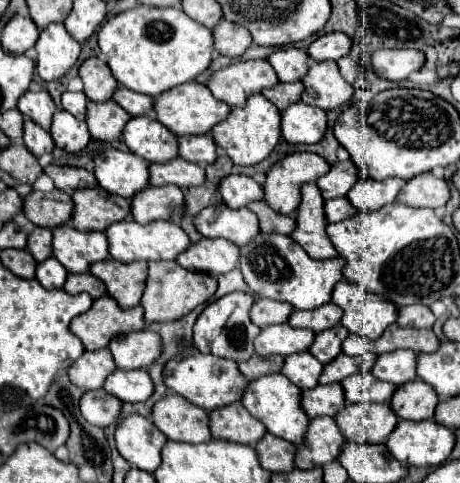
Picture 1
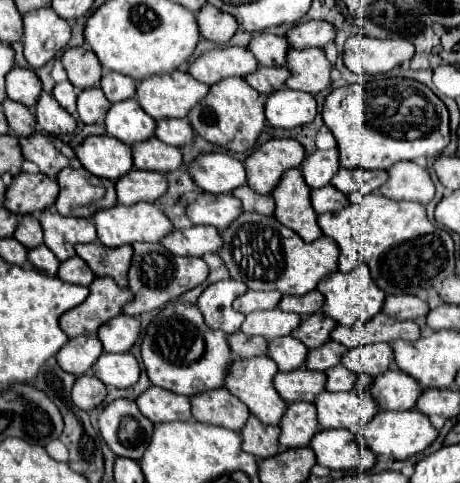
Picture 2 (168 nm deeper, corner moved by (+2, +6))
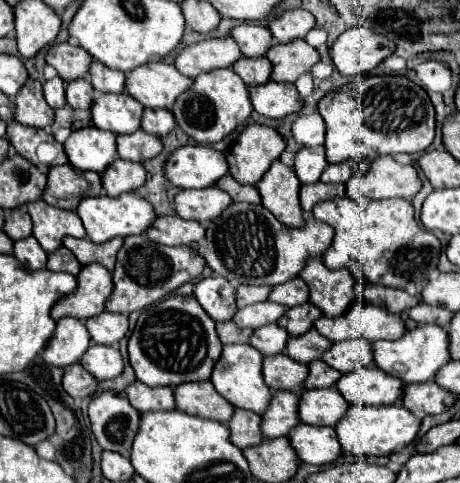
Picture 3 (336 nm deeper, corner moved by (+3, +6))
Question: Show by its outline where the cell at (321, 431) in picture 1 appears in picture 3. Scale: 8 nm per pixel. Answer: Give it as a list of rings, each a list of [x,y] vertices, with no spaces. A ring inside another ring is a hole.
[[[272,392],[268,410],[262,414],[262,436],[278,438],[288,436],[288,432],[300,422],[298,418],[298,396],[294,392]]]

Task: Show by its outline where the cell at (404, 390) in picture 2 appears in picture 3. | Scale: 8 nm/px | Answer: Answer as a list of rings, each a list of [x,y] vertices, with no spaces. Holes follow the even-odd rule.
[[[374,364],[352,370],[348,374],[342,374],[336,382],[336,390],[350,402],[350,404],[394,404],[402,398],[404,384]]]

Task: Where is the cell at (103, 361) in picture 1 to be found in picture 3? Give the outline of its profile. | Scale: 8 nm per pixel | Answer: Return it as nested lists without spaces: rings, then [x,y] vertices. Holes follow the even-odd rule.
[[[64,318],[56,322],[56,330],[42,350],[42,360],[52,366],[70,366],[82,358],[90,346],[90,336],[84,322],[76,318]]]

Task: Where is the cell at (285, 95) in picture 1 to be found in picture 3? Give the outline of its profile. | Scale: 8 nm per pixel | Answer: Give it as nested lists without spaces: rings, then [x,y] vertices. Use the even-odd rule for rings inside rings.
[[[242,56],[232,68],[244,80],[246,86],[258,86],[258,84],[266,84],[270,80],[272,64],[264,56],[262,58],[244,58]]]

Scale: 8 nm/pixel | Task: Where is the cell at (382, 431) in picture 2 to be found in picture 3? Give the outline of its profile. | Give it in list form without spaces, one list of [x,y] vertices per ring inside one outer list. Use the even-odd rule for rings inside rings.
[[[350,404],[344,418],[334,426],[342,450],[358,456],[384,456],[394,450],[400,450],[410,442],[414,442],[418,428],[420,428],[420,420],[416,420],[416,416],[408,412],[402,404],[392,404],[392,406]]]

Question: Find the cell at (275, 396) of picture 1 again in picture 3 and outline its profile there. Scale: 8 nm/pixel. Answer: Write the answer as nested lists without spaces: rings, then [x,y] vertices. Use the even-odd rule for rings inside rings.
[[[228,344],[222,350],[220,360],[214,364],[214,372],[210,376],[210,382],[214,384],[216,392],[226,398],[232,406],[252,410],[256,414],[266,412],[268,402],[270,402],[270,388],[266,386],[262,378],[262,354],[252,348],[250,344]]]

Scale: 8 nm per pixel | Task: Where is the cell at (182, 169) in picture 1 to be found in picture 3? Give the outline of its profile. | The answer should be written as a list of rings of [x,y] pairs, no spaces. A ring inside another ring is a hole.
[[[138,128],[132,134],[118,134],[116,136],[116,150],[122,160],[132,162],[144,162],[148,158],[154,158],[162,152],[162,142],[158,136],[152,136]]]

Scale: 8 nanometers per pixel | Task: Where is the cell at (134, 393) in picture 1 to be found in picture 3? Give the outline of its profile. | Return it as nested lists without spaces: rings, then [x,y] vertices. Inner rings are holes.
[[[92,344],[88,352],[80,358],[80,364],[96,378],[96,380],[106,380],[106,378],[116,378],[124,370],[122,356],[118,348],[114,346],[102,346],[102,344]]]

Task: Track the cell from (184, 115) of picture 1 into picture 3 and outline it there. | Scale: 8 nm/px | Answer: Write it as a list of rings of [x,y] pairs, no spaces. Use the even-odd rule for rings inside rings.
[[[142,64],[126,74],[126,90],[146,108],[170,110],[176,98],[192,86],[192,80],[180,74],[172,64]]]

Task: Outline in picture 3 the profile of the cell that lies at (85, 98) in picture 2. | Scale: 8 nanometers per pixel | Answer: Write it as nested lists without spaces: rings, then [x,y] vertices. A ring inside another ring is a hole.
[[[78,78],[66,84],[66,100],[72,108],[88,110],[94,100],[94,88],[86,78]]]

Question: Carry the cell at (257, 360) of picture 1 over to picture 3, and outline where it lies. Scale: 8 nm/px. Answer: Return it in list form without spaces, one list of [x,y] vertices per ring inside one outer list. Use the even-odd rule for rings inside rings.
[[[232,320],[228,322],[218,322],[216,324],[216,332],[222,340],[222,344],[234,344],[234,342],[248,342],[252,330],[248,328],[236,328],[236,324]]]

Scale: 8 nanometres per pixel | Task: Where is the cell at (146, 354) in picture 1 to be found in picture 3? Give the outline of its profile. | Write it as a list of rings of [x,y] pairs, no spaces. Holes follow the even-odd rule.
[[[102,312],[86,320],[86,328],[90,332],[92,342],[96,344],[116,344],[128,332],[128,316]]]

